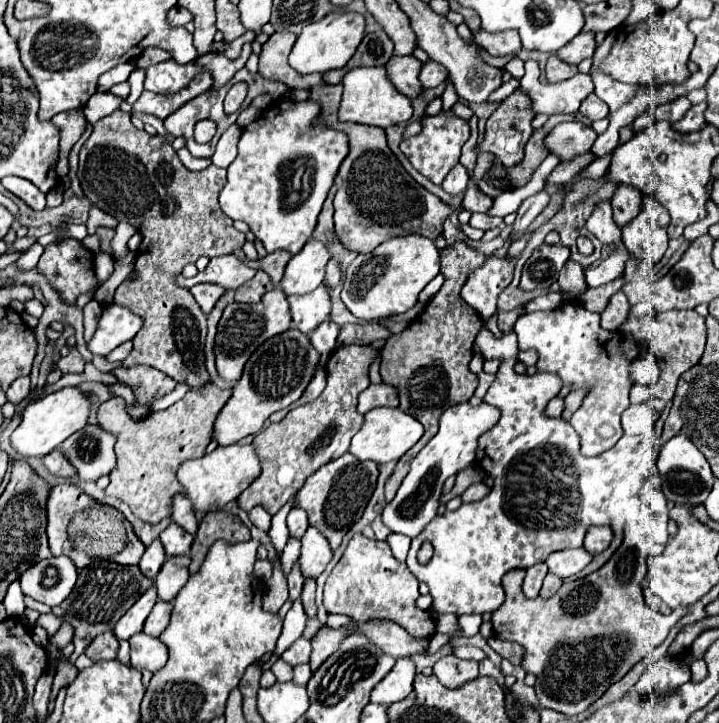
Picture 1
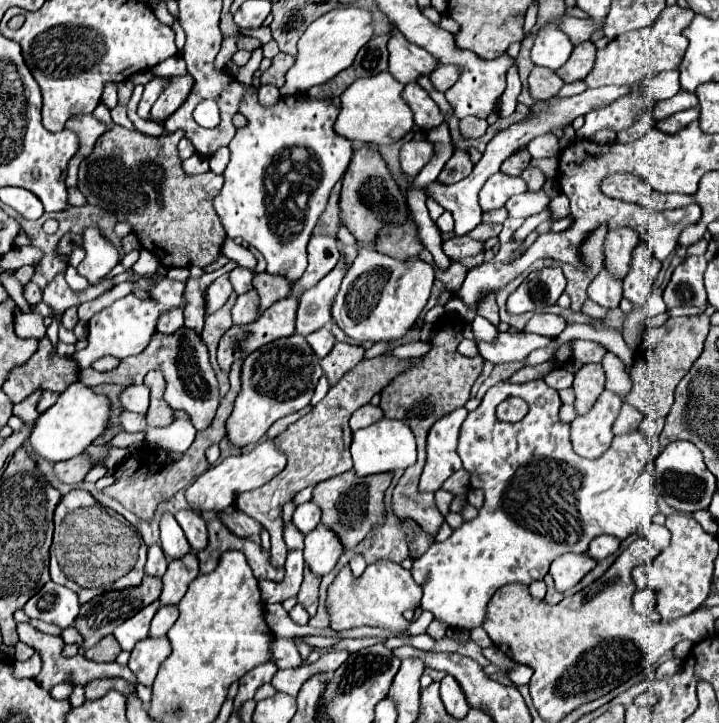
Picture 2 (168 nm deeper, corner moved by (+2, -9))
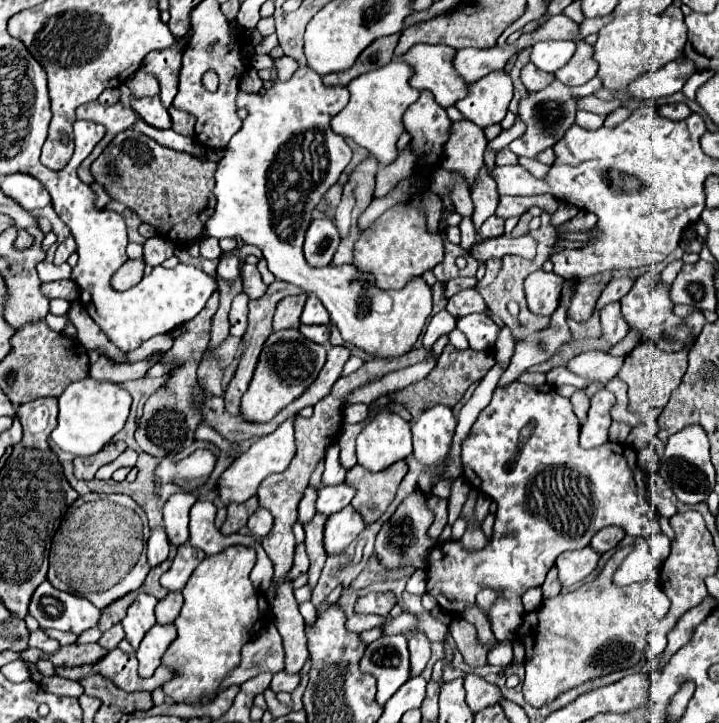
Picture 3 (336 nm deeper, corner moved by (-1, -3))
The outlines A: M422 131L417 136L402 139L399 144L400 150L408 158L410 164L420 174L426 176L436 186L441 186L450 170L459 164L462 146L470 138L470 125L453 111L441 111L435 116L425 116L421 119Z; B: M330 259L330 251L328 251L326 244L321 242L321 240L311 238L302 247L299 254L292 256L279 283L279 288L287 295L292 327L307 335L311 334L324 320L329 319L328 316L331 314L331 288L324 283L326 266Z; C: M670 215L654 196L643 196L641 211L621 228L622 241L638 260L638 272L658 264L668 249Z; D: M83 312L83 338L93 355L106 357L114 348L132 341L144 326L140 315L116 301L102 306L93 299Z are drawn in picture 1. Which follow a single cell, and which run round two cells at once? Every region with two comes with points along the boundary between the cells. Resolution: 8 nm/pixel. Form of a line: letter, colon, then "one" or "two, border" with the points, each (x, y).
A: one
B: two, border (323, 283), (320, 283), (308, 293), (290, 294), (287, 297)
C: one
D: two, border (103, 306), (93, 334), (87, 342)

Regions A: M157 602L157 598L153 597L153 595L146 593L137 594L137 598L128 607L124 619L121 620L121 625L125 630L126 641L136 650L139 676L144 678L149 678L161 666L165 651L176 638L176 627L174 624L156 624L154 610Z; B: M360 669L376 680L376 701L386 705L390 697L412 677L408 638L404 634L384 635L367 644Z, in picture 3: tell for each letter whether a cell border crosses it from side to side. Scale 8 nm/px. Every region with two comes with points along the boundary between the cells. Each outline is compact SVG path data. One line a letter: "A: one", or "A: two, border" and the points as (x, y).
A: two, border (155, 623), (144, 634), (136, 649)
B: one

